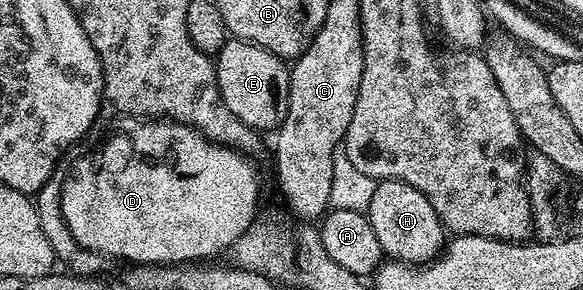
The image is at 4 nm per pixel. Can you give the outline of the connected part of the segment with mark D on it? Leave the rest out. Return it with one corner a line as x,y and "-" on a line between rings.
125,118
120,121
121,132
117,132
98,152
81,156
73,169
61,180
61,213
67,222
67,230
87,250
102,252
114,261
125,260
129,264
188,264
205,262
217,258
221,251
232,249
239,237
258,219
257,212
257,168
246,153
226,148
224,144
212,144
204,134
188,124
179,124
168,118

